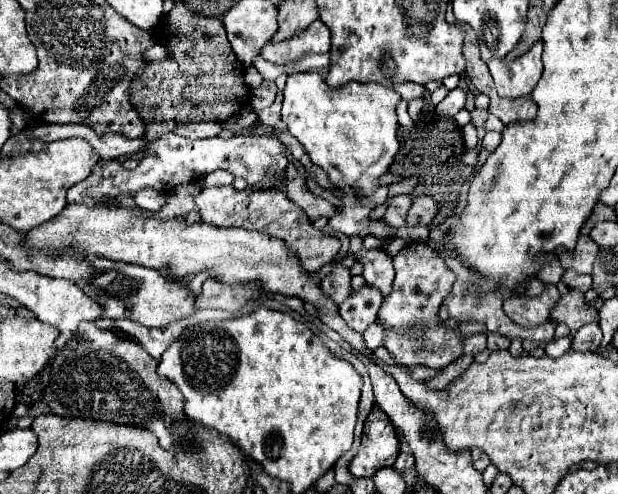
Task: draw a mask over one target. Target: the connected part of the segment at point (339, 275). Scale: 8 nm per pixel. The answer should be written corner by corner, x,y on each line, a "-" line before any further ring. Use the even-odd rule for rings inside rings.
337,265
323,281
321,281
321,289
325,295
329,295
337,305
343,303
343,299
347,299
347,295
351,293
351,273
345,265

